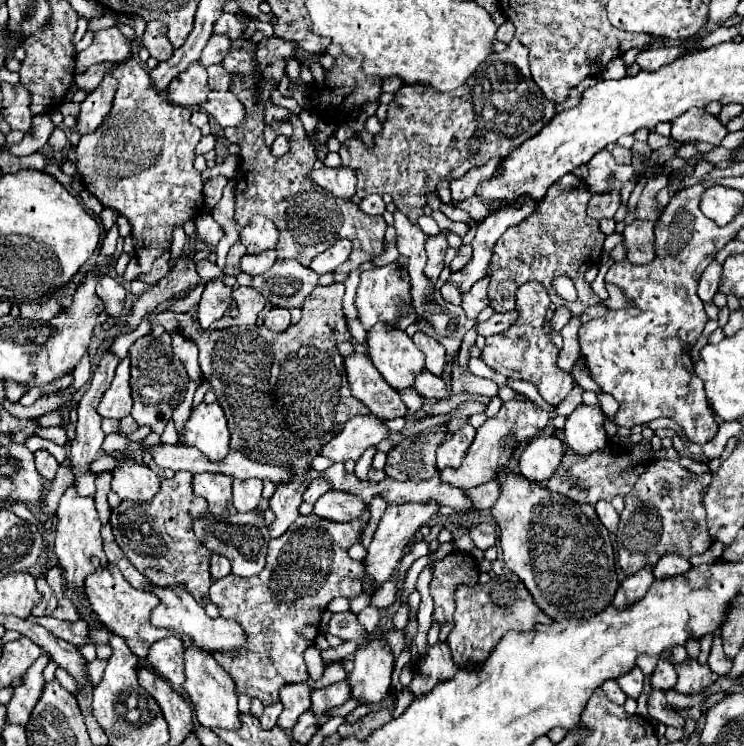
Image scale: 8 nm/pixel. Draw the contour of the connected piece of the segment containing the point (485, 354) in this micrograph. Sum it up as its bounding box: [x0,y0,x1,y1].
[481,282,575,406]

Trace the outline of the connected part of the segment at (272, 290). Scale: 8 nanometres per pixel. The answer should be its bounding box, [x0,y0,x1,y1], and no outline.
[251,260,319,308]

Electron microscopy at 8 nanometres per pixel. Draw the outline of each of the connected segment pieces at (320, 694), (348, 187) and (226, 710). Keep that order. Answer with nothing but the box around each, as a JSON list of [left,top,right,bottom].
[[311,682,349,726],[311,166,357,198],[183,646,239,728]]

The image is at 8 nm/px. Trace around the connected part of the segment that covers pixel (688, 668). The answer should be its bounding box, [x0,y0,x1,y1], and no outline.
[675,660,713,694]

